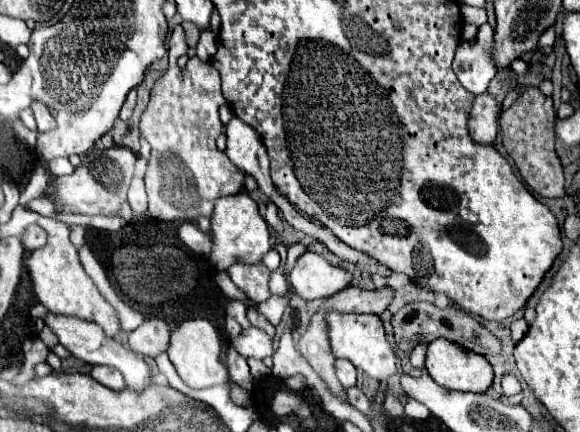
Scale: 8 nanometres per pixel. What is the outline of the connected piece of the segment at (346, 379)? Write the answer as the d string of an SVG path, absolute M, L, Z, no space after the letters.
M336 359L336 375L340 379L340 383L348 389L348 387L354 387L356 385L356 369L350 361L346 359Z

